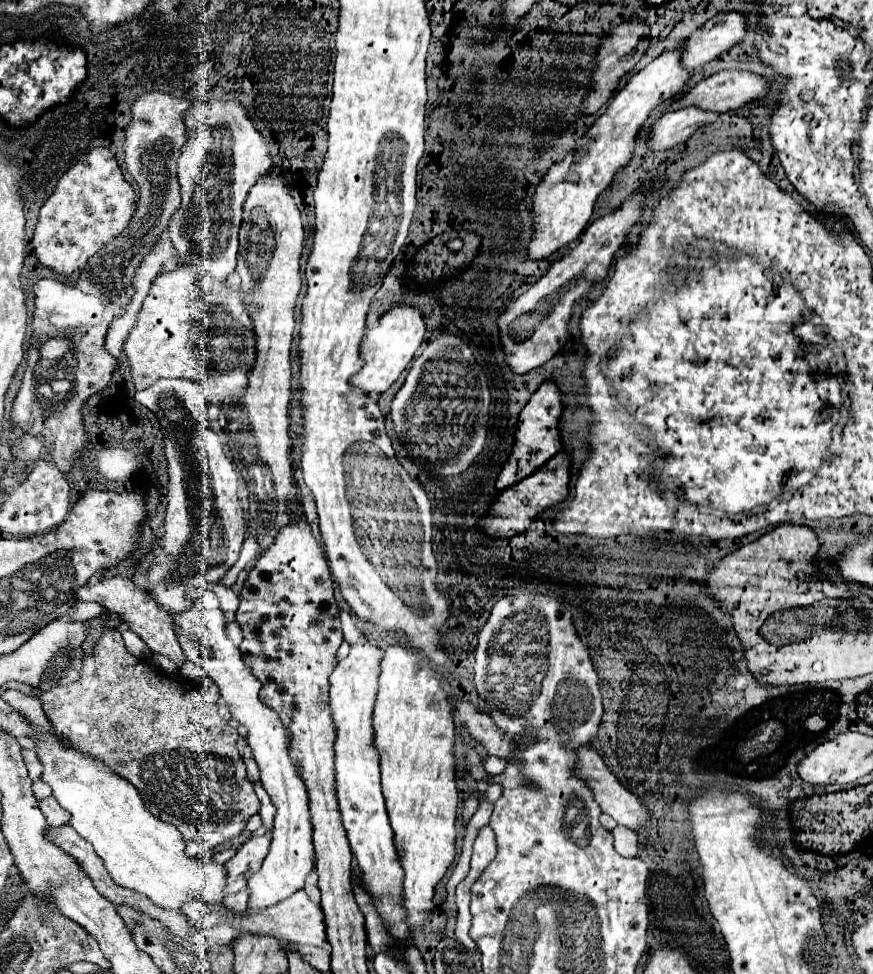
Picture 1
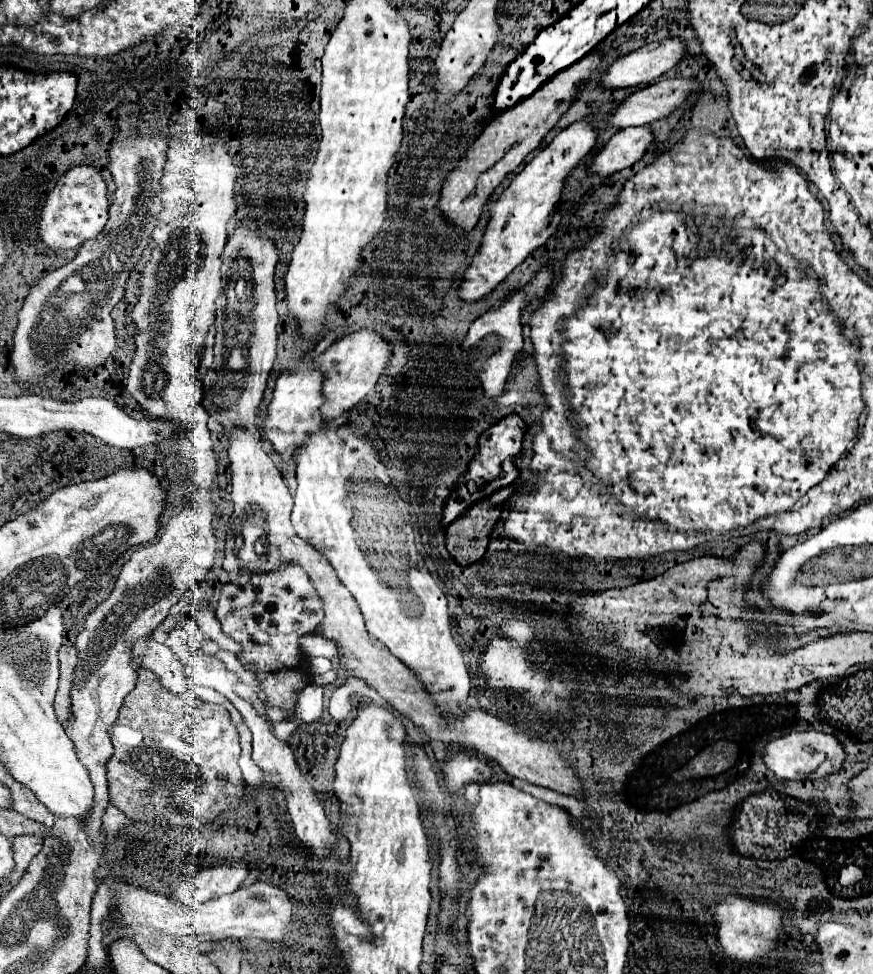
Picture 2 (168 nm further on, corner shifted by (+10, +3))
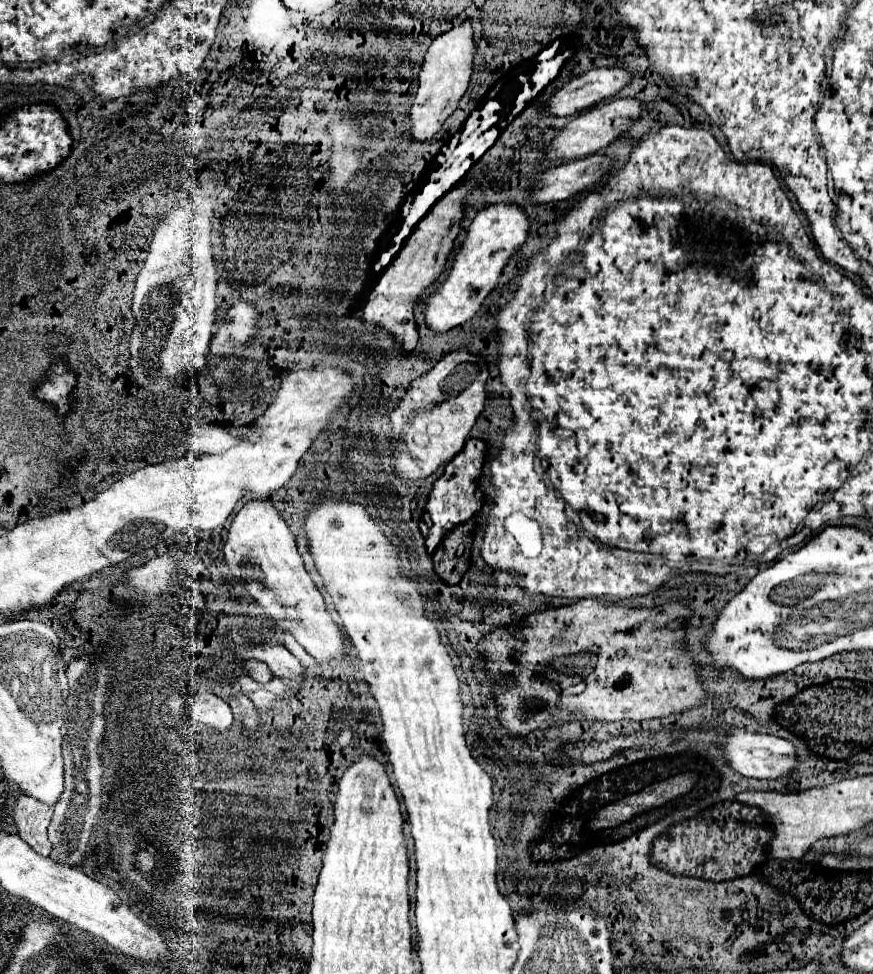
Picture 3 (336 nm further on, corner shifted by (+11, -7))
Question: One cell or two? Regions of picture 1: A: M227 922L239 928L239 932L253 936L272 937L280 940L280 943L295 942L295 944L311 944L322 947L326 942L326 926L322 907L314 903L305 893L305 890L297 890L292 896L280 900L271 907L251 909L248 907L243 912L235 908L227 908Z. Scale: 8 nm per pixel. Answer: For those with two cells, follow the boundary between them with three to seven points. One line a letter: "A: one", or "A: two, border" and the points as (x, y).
A: one

